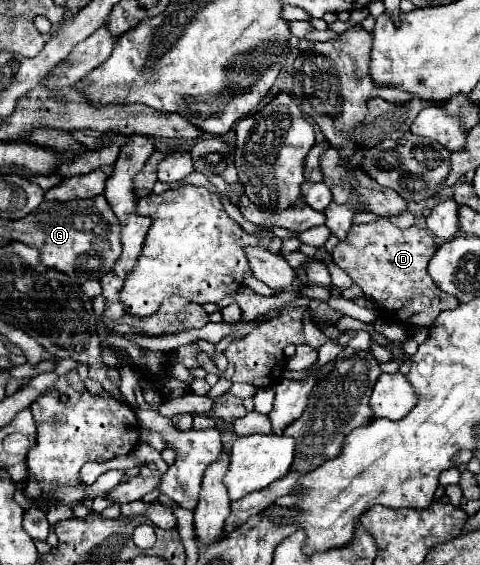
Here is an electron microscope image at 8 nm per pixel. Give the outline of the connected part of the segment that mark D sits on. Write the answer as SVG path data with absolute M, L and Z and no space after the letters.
M380 217L368 225L352 225L346 241L334 247L334 263L344 269L350 279L362 287L362 291L382 309L386 315L394 315L394 321L402 327L432 327L434 319L448 309L458 307L458 299L442 293L430 279L426 267L436 253L436 243L430 231L394 227L386 217Z

